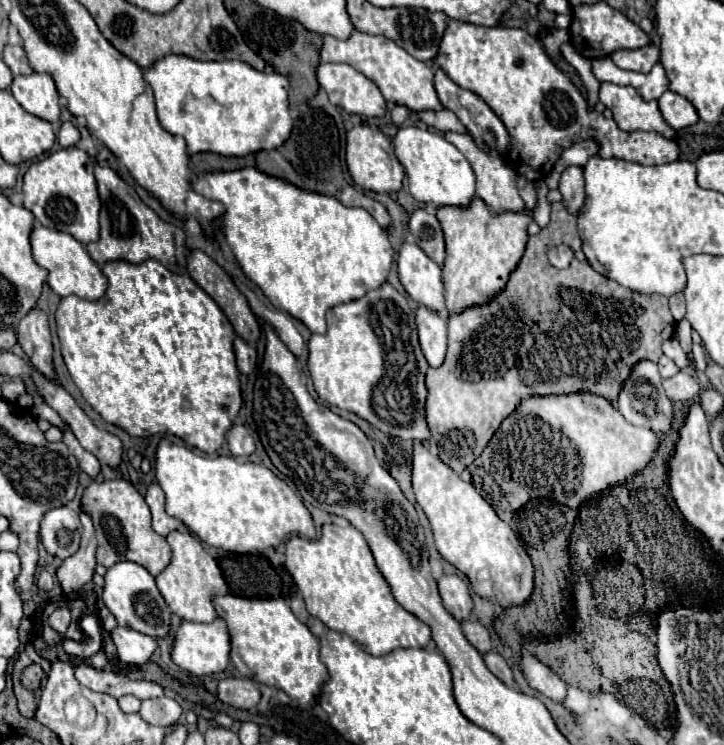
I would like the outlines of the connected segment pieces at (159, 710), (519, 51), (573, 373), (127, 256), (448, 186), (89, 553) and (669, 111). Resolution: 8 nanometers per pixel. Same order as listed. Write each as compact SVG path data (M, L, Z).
M159 696L159 698L149 698L143 700L141 704L141 718L153 726L167 726L167 724L175 724L181 716L181 706L177 700L173 700L171 696Z
M451 20L441 38L439 52L433 58L433 66L441 68L461 88L483 98L503 120L511 136L511 160L507 162L517 172L535 174L527 176L529 180L545 178L561 152L579 138L601 142L599 156L603 158L615 156L639 164L667 164L679 158L677 142L659 132L625 132L613 118L593 116L575 84L551 62L539 40L521 28L485 28Z
M559 200L559 202L553 202L553 210L551 210L551 222L535 236L529 236L529 242L527 242L527 248L525 248L525 254L521 258L521 262L517 264L517 268L509 274L509 280L507 280L507 286L493 298L489 300L489 304L475 304L473 308L465 308L465 312L459 312L459 314L451 314L449 316L449 346L447 346L447 356L445 356L445 362L441 364L441 368L429 368L427 374L425 374L425 384L427 384L427 402L425 402L425 418L427 418L427 426L429 426L429 432L431 432L431 438L429 438L429 448L457 474L461 474L481 452L483 448L487 446L487 442L491 440L491 436L495 434L495 430L499 428L501 420L507 418L519 404L519 400L527 398L527 396L533 396L533 394L567 394L567 392L577 392L577 390L589 390L589 392L595 392L595 394L601 394L605 398L609 398L611 402L617 400L617 394L621 390L621 384L623 380L629 376L631 372L631 366L643 358L651 360L651 362L657 362L659 356L663 354L661 352L661 342L663 342L663 336L665 338L671 338L673 330L675 330L675 320L669 312L669 306L667 306L667 298L661 296L661 294L639 294L639 292L633 292L621 284L617 284L615 280L595 272L589 264L581 264L577 258L571 260L571 266L565 268L565 270L559 270L559 268L553 268L549 262L547 262L547 250L553 248L553 244L567 244L573 252L581 250L581 238L577 234L577 216L573 216L565 202Z
M95 164L95 178L101 196L101 238L87 246L89 256L103 266L105 262L125 260L131 264L139 264L143 260L159 260L165 268L177 274L187 272L185 258L185 232L183 228L161 220L143 200L137 196L135 188L129 186L119 174L111 168L101 168Z
M399 126L393 136L393 148L399 162L405 166L409 178L409 190L419 202L431 202L435 206L467 206L475 196L475 174L465 160L465 156L445 140L443 134L419 128L419 126Z
M81 512L81 524L83 524L83 534L81 534L79 550L73 556L65 558L61 568L57 570L61 588L65 594L73 594L81 590L83 584L91 582L97 566L97 560L95 560L97 538L93 532L93 520L89 520L87 512Z
M667 90L659 98L659 110L661 110L663 120L673 130L681 130L681 128L691 126L699 120L699 114L697 114L695 106L687 98L683 98L683 96L679 96L677 92L671 92L671 90Z

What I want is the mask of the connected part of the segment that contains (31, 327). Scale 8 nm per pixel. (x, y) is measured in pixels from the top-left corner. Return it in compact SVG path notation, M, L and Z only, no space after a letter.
M33 308L19 322L17 338L35 370L41 372L47 380L57 380L57 372L53 366L53 340L47 324L47 314L39 308Z

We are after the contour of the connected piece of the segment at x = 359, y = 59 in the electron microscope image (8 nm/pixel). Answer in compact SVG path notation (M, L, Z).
M353 30L353 34L347 40L337 40L333 36L323 36L323 48L321 48L321 62L345 62L359 72L363 72L369 80L373 80L387 102L405 104L411 112L419 110L441 110L441 102L437 98L435 86L433 86L433 66L427 66L425 62L413 58L409 52L405 52L399 44L385 36L373 36L365 32Z

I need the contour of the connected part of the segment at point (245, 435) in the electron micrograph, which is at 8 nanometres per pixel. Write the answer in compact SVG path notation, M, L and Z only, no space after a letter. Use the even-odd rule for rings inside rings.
M233 426L227 432L227 444L233 456L249 456L255 452L255 444L245 426Z

